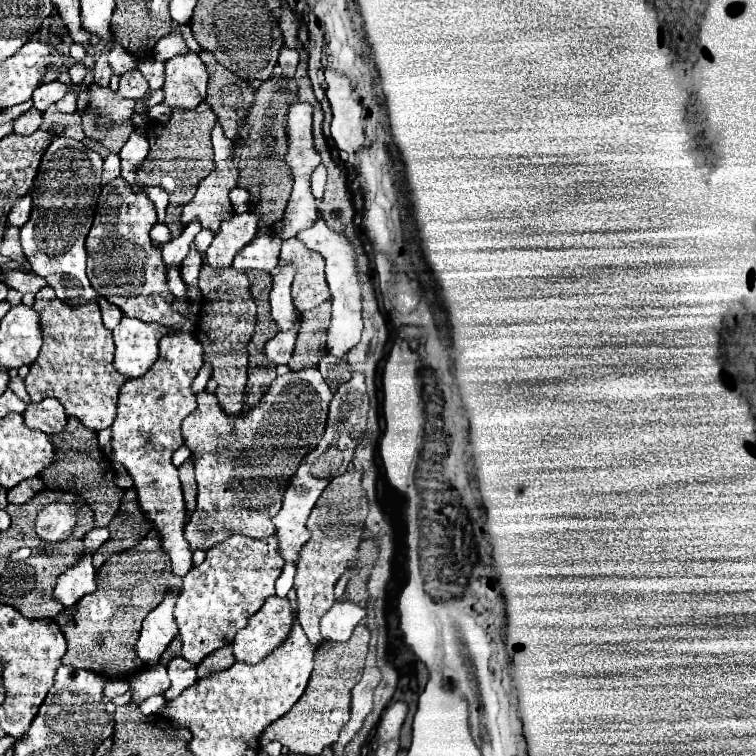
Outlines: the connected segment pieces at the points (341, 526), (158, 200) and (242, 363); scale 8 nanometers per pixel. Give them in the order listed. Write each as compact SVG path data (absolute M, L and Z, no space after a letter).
M348 470L336 476L318 498L306 522L312 536L298 554L294 590L296 590L296 604L298 604L296 618L314 646L320 646L322 642L320 618L336 602L334 584L346 572L346 568L352 566L352 562L356 560L356 550L360 544L360 536L364 532L364 520L368 516L368 502L366 502L366 494L362 492L360 478L362 478L362 472L356 472L356 470Z
M147 186L144 189L140 189L140 191L154 202L158 221L165 224L166 208L169 204L168 194L158 186Z
M210 268L200 270L200 290L202 290L202 300L200 300L200 314L195 332L204 350L204 364L212 366L210 380L214 380L218 386L214 390L220 408L234 416L242 410L242 392L246 386L246 368L248 368L248 356L246 356L246 344L250 336L254 334L254 324L256 324L256 304L250 296L250 282L244 272L238 272L234 268L226 268L222 276L214 276Z

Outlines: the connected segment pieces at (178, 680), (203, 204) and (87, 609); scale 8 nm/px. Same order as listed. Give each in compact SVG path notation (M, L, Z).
M181 656L173 658L168 664L168 676L172 680L172 688L168 688L164 694L168 700L178 698L186 688L190 688L198 680L196 667Z
M216 124L214 130L212 130L212 144L214 144L214 164L216 164L216 168L214 168L214 172L210 172L210 174L198 184L196 196L194 196L194 198L184 206L184 210L182 210L182 220L180 220L180 224L182 224L182 226L188 226L188 224L196 218L196 220L200 220L202 228L210 230L212 234L218 234L222 220L234 216L234 208L232 208L232 204L230 204L230 200L228 200L228 192L230 192L230 188L236 186L238 176L236 176L236 168L234 168L234 162L232 162L232 140L228 140L228 138L224 136L224 130L222 130L220 124Z
M150 532L140 544L104 562L96 572L96 582L98 588L92 594L80 598L74 606L70 622L60 626L68 642L62 664L88 668L108 678L138 672L144 668L144 664L138 660L138 656L134 656L134 644L138 640L142 620L162 602L162 592L170 584L180 590L182 580L174 580L174 576L170 576L170 558L162 552L156 534Z

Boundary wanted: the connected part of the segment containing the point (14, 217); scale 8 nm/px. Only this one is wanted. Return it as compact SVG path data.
M32 198L26 200L26 202L14 204L14 208L8 214L8 224L16 226L16 228L22 228L26 224L28 216L30 216L30 210L32 210Z

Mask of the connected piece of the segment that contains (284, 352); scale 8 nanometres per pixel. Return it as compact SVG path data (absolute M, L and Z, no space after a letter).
M294 326L290 332L280 332L274 338L270 338L264 346L264 354L270 362L276 364L288 364L292 352L294 352L294 340L296 340L298 326Z

